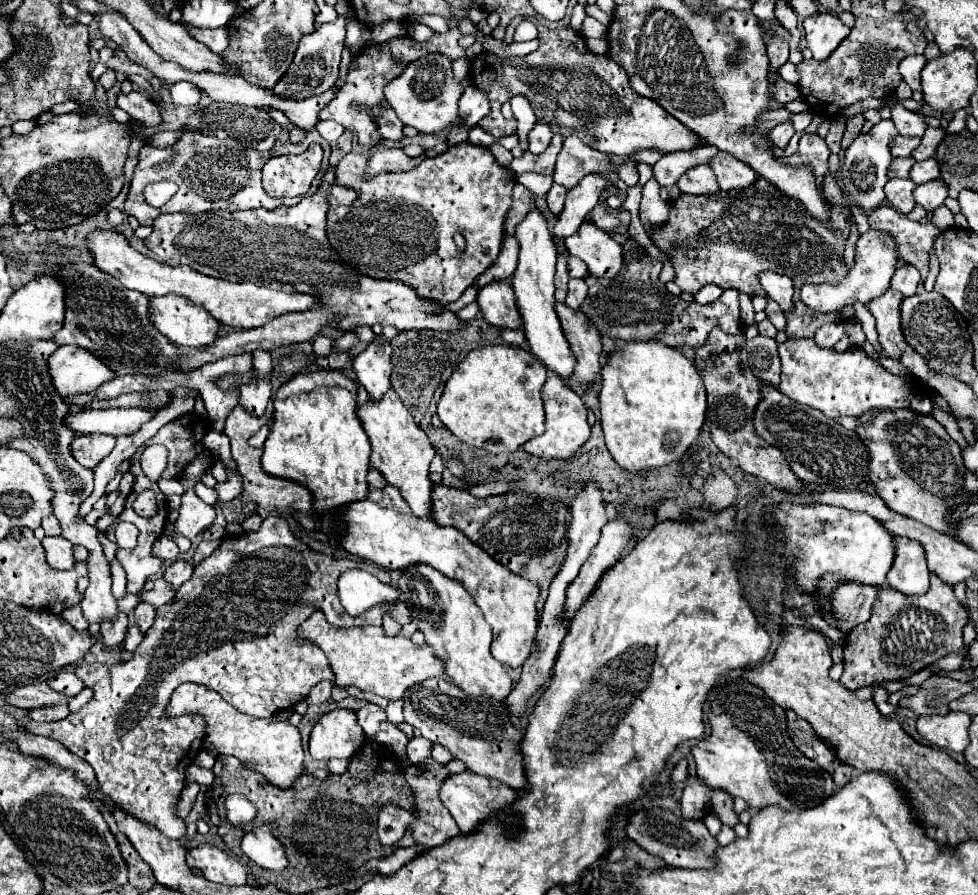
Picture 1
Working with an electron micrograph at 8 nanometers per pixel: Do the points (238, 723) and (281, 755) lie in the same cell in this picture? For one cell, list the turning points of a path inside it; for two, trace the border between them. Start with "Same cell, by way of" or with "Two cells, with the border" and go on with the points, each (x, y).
Same cell, by way of (247, 729)

